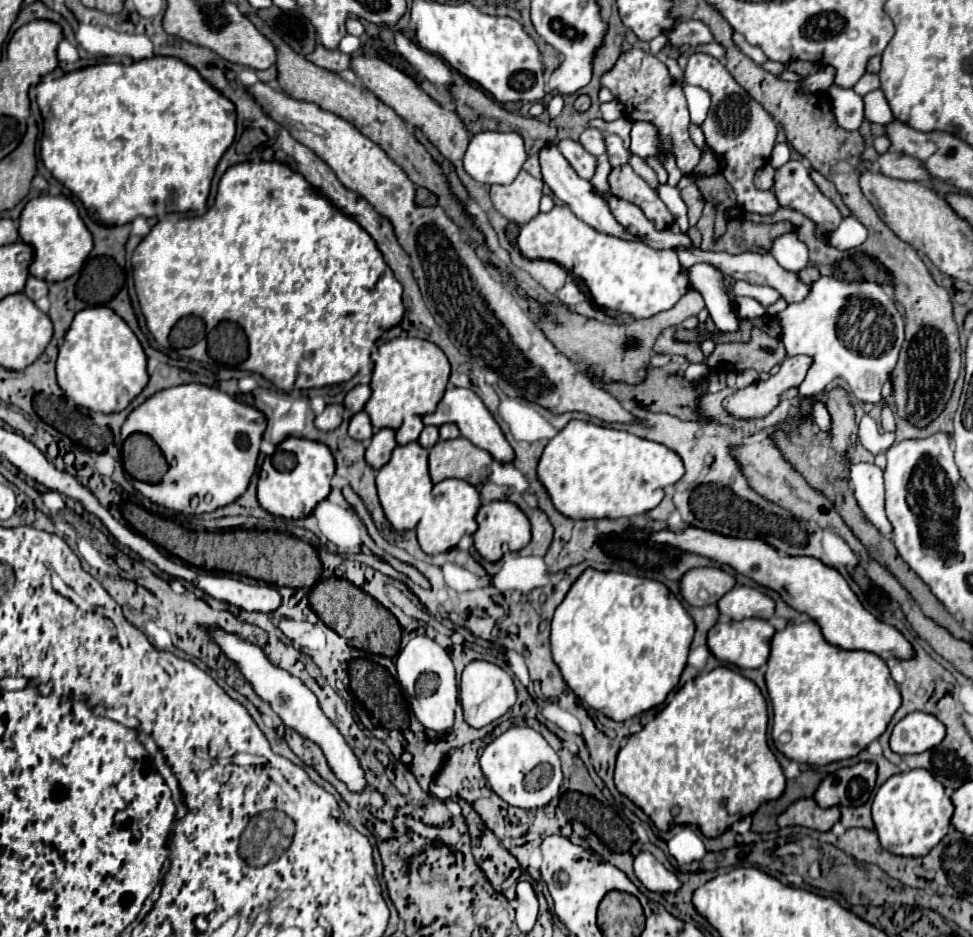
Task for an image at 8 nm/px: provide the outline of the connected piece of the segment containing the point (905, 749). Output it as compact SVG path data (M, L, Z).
M914 711L894 725L890 735L890 749L898 755L924 753L936 747L944 735L946 729L934 715Z

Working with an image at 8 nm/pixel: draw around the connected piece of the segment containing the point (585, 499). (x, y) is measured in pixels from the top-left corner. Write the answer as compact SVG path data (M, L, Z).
M570 421L558 431L538 463L538 479L552 497L552 503L572 519L642 515L654 509L662 501L664 489L680 481L682 475L684 465L668 447L586 421Z

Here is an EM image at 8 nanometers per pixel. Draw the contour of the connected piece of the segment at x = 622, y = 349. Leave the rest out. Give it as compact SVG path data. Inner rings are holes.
M688 291L672 309L668 311L662 311L658 315L652 315L648 319L640 319L640 321L632 321L632 323L622 323L622 325L604 325L604 323L598 323L594 319L588 319L588 317L582 317L582 315L576 315L576 313L570 313L566 307L558 307L556 313L550 313L550 317L546 321L538 321L538 327L546 333L546 337L558 347L558 351L562 351L566 357L570 357L572 361L578 363L578 367L582 371L592 371L594 375L598 377L604 377L604 379L612 379L612 381L626 381L626 383L640 383L644 379L644 369L650 361L650 351L652 351L652 345L656 341L656 335L660 335L664 329L668 327L674 327L674 325L680 325L684 319L692 317L692 315L698 315L700 311L704 309L704 301L702 301L702 295L698 291Z

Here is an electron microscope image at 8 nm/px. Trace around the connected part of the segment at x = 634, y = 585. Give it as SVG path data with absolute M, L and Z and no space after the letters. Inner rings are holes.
M586 569L574 581L564 601L556 607L550 623L552 657L560 667L564 681L576 697L614 721L626 721L664 703L666 695L680 681L692 637L694 621L666 585L630 573L596 569Z

